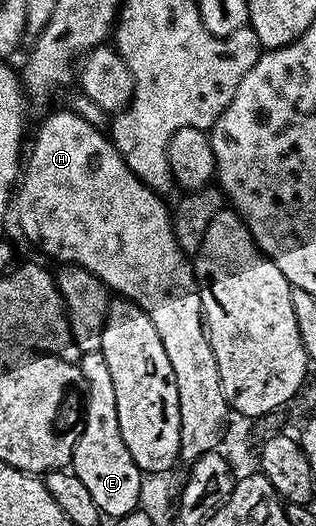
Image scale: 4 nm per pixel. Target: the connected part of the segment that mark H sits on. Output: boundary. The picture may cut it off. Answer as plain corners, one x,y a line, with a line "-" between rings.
69,109
54,112
39,125
34,148
31,151
29,148
16,187
18,227
26,234
28,242
35,243
44,254
62,259
60,261
63,264
74,264
90,271
119,296
142,295
140,306
148,313
152,325
156,325
164,353
168,353
168,361
172,361
172,373
176,373
182,426
178,458
183,464
186,462
186,465
190,465
201,455
219,450
219,443
226,431
228,408
220,389
216,357
204,330
202,298
197,286
191,283
194,265
177,243
171,212
168,207
166,211
162,199
159,192
146,187
131,173
121,153
99,128
93,127

